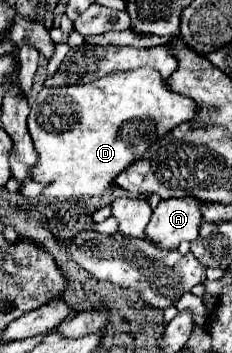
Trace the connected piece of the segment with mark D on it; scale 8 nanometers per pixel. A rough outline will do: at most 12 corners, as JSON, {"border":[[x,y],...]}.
{"border":[[139,67],[39,91],[33,181],[101,197],[199,111]]}

